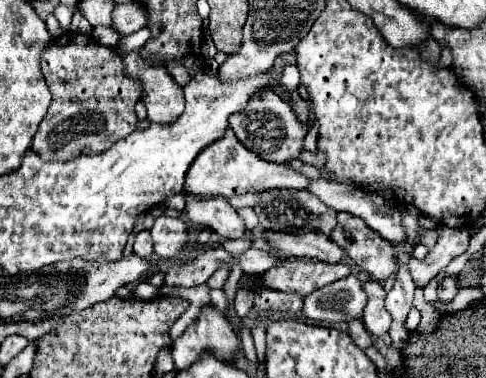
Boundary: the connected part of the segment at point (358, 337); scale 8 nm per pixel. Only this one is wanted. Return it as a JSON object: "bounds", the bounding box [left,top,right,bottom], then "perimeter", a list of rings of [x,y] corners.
{"bounds":[348,317,372,349],"perimeter":[[[354,317],[350,319],[348,323],[348,335],[354,339],[354,343],[360,347],[360,349],[366,349],[372,345],[372,337],[368,335],[366,327],[364,327],[364,321],[360,317]]]}

